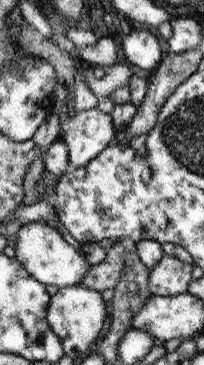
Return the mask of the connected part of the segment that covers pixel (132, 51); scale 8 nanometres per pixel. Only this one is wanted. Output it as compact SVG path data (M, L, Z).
M133 31L123 41L121 47L125 51L125 57L136 69L151 73L160 64L161 45L159 37L149 31Z

